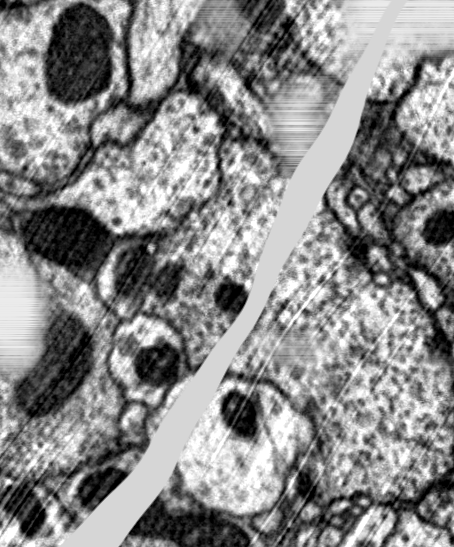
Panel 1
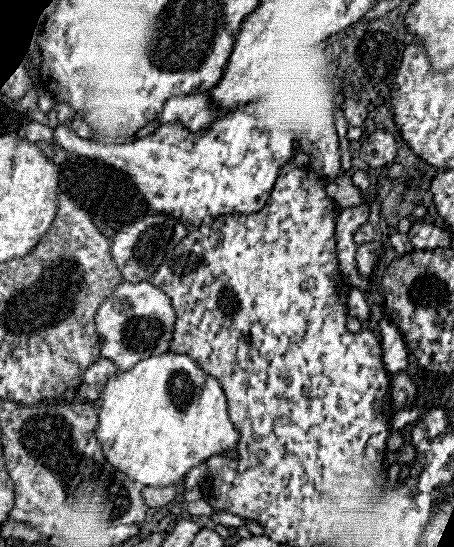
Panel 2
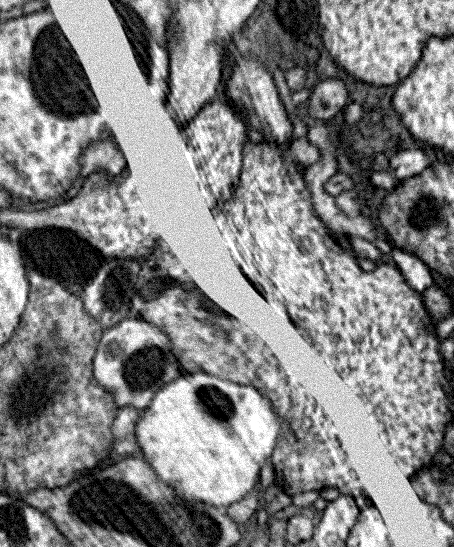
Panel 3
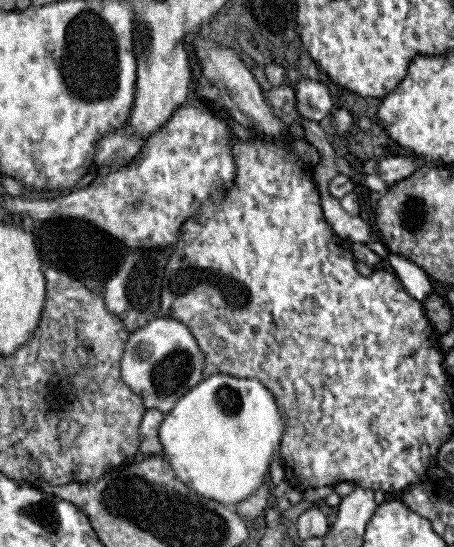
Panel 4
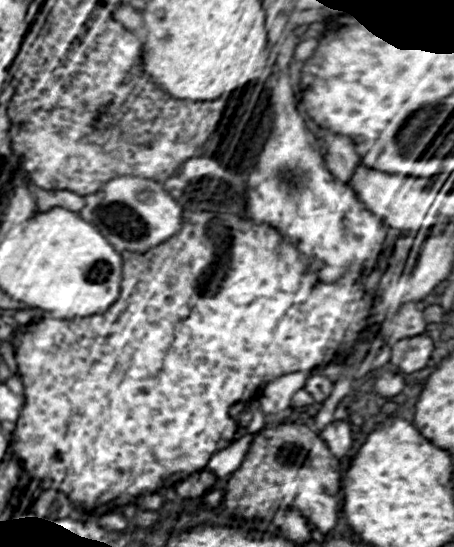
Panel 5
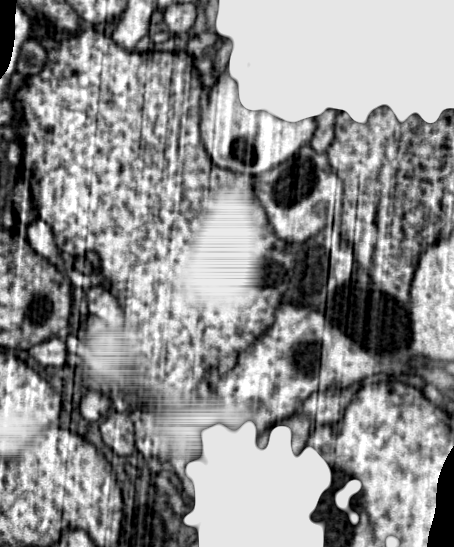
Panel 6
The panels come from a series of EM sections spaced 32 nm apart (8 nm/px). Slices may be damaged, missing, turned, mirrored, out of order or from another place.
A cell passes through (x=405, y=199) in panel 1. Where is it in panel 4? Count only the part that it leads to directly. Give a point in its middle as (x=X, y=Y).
(x=375, y=183)

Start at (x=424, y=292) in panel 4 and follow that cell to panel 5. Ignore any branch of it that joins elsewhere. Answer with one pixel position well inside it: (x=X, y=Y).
(x=222, y=463)

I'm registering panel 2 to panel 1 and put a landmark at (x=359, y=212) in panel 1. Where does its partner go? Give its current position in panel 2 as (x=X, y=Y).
(x=359, y=249)

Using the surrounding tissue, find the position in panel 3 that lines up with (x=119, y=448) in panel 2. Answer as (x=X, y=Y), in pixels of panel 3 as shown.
(x=185, y=484)

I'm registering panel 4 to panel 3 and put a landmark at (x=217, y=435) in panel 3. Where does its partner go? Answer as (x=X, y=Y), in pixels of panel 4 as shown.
(x=228, y=433)

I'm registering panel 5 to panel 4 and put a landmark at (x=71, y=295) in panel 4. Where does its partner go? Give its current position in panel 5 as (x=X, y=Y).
(x=201, y=126)

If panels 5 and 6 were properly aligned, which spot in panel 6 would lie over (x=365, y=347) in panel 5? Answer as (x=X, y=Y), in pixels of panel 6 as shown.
(x=134, y=392)

